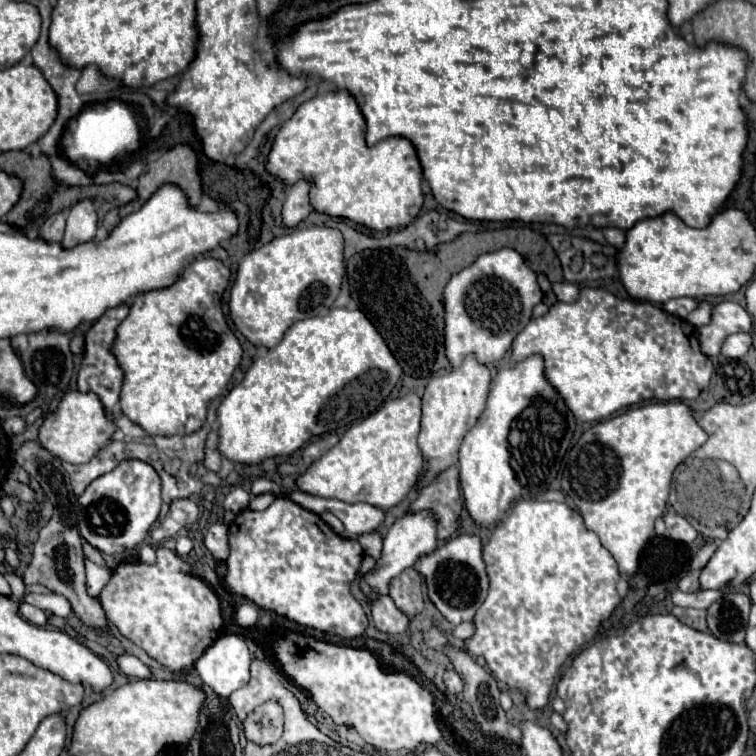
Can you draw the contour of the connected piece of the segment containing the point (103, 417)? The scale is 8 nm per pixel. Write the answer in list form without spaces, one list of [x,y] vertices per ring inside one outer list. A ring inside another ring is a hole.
[[[72,390],[64,394],[56,412],[44,418],[38,440],[46,450],[50,450],[60,460],[70,464],[86,464],[90,462],[90,458],[94,458],[94,454],[98,454],[98,450],[102,450],[112,440],[114,432],[116,432],[116,424],[114,420],[108,418],[100,398],[90,392]]]

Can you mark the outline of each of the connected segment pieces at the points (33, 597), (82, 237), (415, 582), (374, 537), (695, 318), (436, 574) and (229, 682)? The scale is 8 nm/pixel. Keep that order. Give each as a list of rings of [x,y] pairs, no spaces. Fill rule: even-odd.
[[[26,594],[24,602],[36,606],[36,608],[42,608],[42,610],[50,610],[50,612],[62,616],[62,618],[70,616],[68,602],[58,594]]]
[[[84,198],[84,200],[76,202],[74,206],[70,206],[62,246],[74,248],[76,244],[92,240],[96,234],[96,222],[98,222],[98,214],[96,214],[94,202],[90,198]]]
[[[406,568],[398,578],[390,580],[390,596],[392,596],[392,600],[408,616],[416,616],[424,608],[420,584],[422,584],[420,574],[414,568]]]
[[[368,532],[368,534],[360,534],[356,538],[364,550],[366,556],[372,556],[372,558],[380,558],[382,554],[382,536],[378,532]]]
[[[700,300],[698,306],[696,306],[696,310],[692,310],[692,312],[686,316],[686,320],[688,320],[692,326],[696,326],[696,328],[706,326],[706,324],[710,324],[712,308],[714,308],[714,304],[710,304],[710,302],[706,302],[706,300]]]
[[[458,534],[456,538],[446,540],[432,554],[420,558],[414,568],[426,576],[430,600],[452,624],[472,620],[476,610],[486,600],[490,580],[486,574],[486,564],[482,562],[482,542],[476,534]]]
[[[236,634],[220,636],[194,664],[204,684],[218,696],[228,698],[250,680],[250,650]]]

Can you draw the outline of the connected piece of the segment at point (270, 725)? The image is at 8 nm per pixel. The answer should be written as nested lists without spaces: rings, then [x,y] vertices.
[[[274,702],[260,704],[242,722],[246,740],[258,746],[274,744],[282,736],[282,726],[284,726],[284,714],[282,708]]]

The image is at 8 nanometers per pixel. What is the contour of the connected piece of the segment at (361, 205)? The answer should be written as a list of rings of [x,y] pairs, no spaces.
[[[328,90],[318,94],[312,100],[300,104],[294,116],[278,130],[272,152],[268,156],[268,172],[278,176],[286,186],[300,178],[308,178],[312,182],[310,202],[318,212],[342,216],[372,230],[392,230],[406,226],[418,216],[424,202],[424,176],[418,152],[414,144],[404,136],[390,136],[374,146],[368,146],[364,140],[364,126],[366,120],[358,108],[358,102],[348,90]]]

